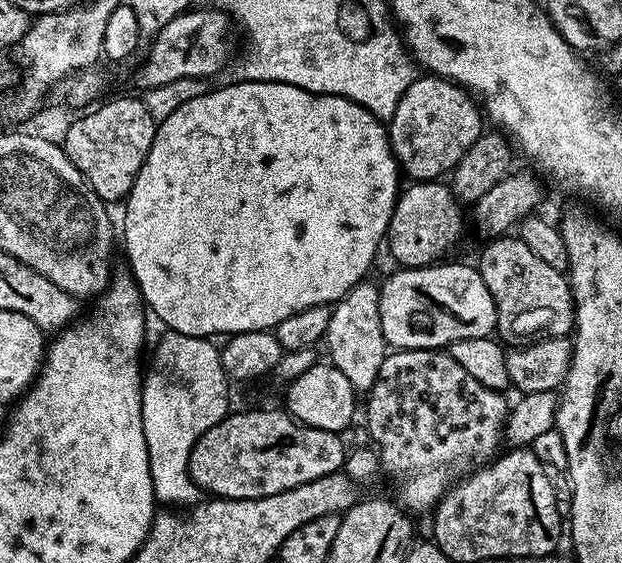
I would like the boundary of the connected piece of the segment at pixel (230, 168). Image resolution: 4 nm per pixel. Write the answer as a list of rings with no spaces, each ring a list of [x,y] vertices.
[[[234,81],[228,87],[209,89],[204,95],[185,101],[181,109],[173,109],[169,117],[158,120],[153,145],[145,157],[145,165],[133,181],[131,194],[125,200],[127,212],[121,223],[121,243],[127,246],[129,268],[144,304],[160,319],[164,328],[204,337],[230,337],[242,331],[274,329],[285,317],[293,317],[301,309],[318,303],[334,305],[349,289],[368,278],[367,270],[379,247],[384,246],[387,226],[393,217],[401,190],[401,168],[391,148],[391,136],[384,120],[369,109],[340,95],[318,95],[297,85],[265,81]]]

